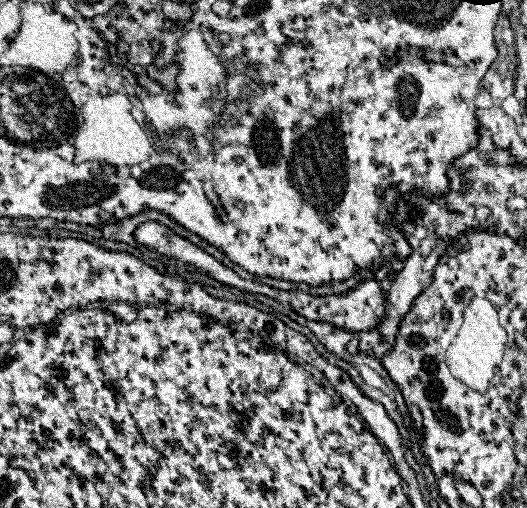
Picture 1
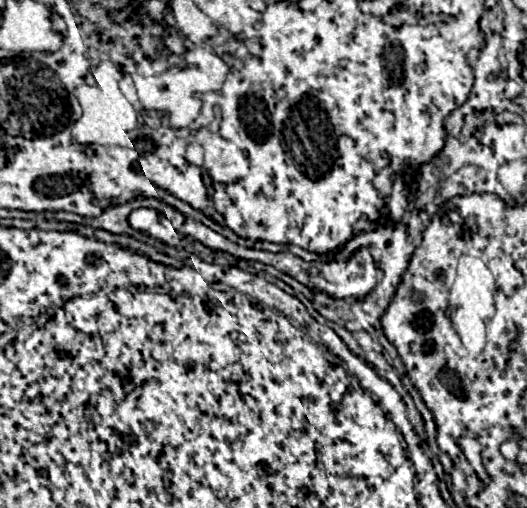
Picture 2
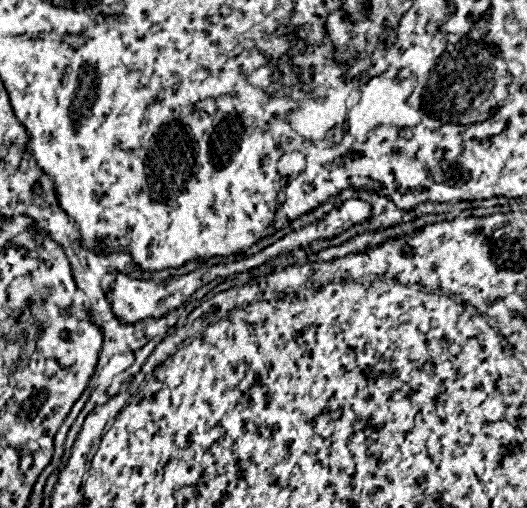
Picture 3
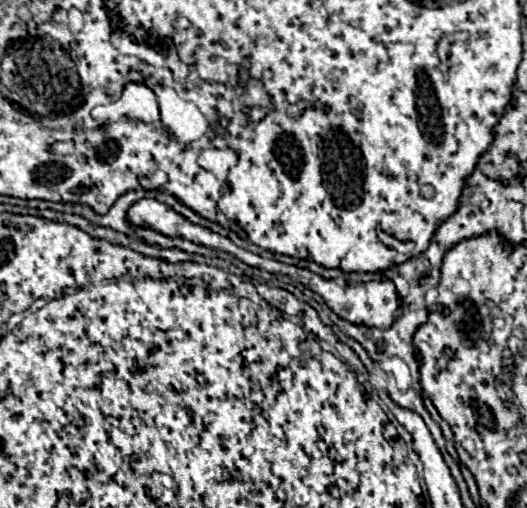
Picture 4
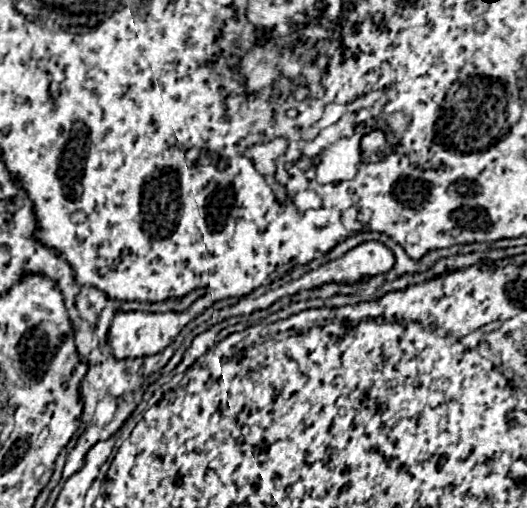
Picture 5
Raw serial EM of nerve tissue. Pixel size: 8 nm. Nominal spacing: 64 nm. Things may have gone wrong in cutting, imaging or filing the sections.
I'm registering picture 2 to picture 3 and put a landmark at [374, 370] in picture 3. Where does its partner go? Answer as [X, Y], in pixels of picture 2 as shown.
[124, 383]

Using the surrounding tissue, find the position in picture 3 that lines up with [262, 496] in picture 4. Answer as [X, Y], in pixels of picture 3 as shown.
[246, 500]

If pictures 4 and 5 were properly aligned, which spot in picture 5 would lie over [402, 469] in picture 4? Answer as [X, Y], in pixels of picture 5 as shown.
[106, 494]

